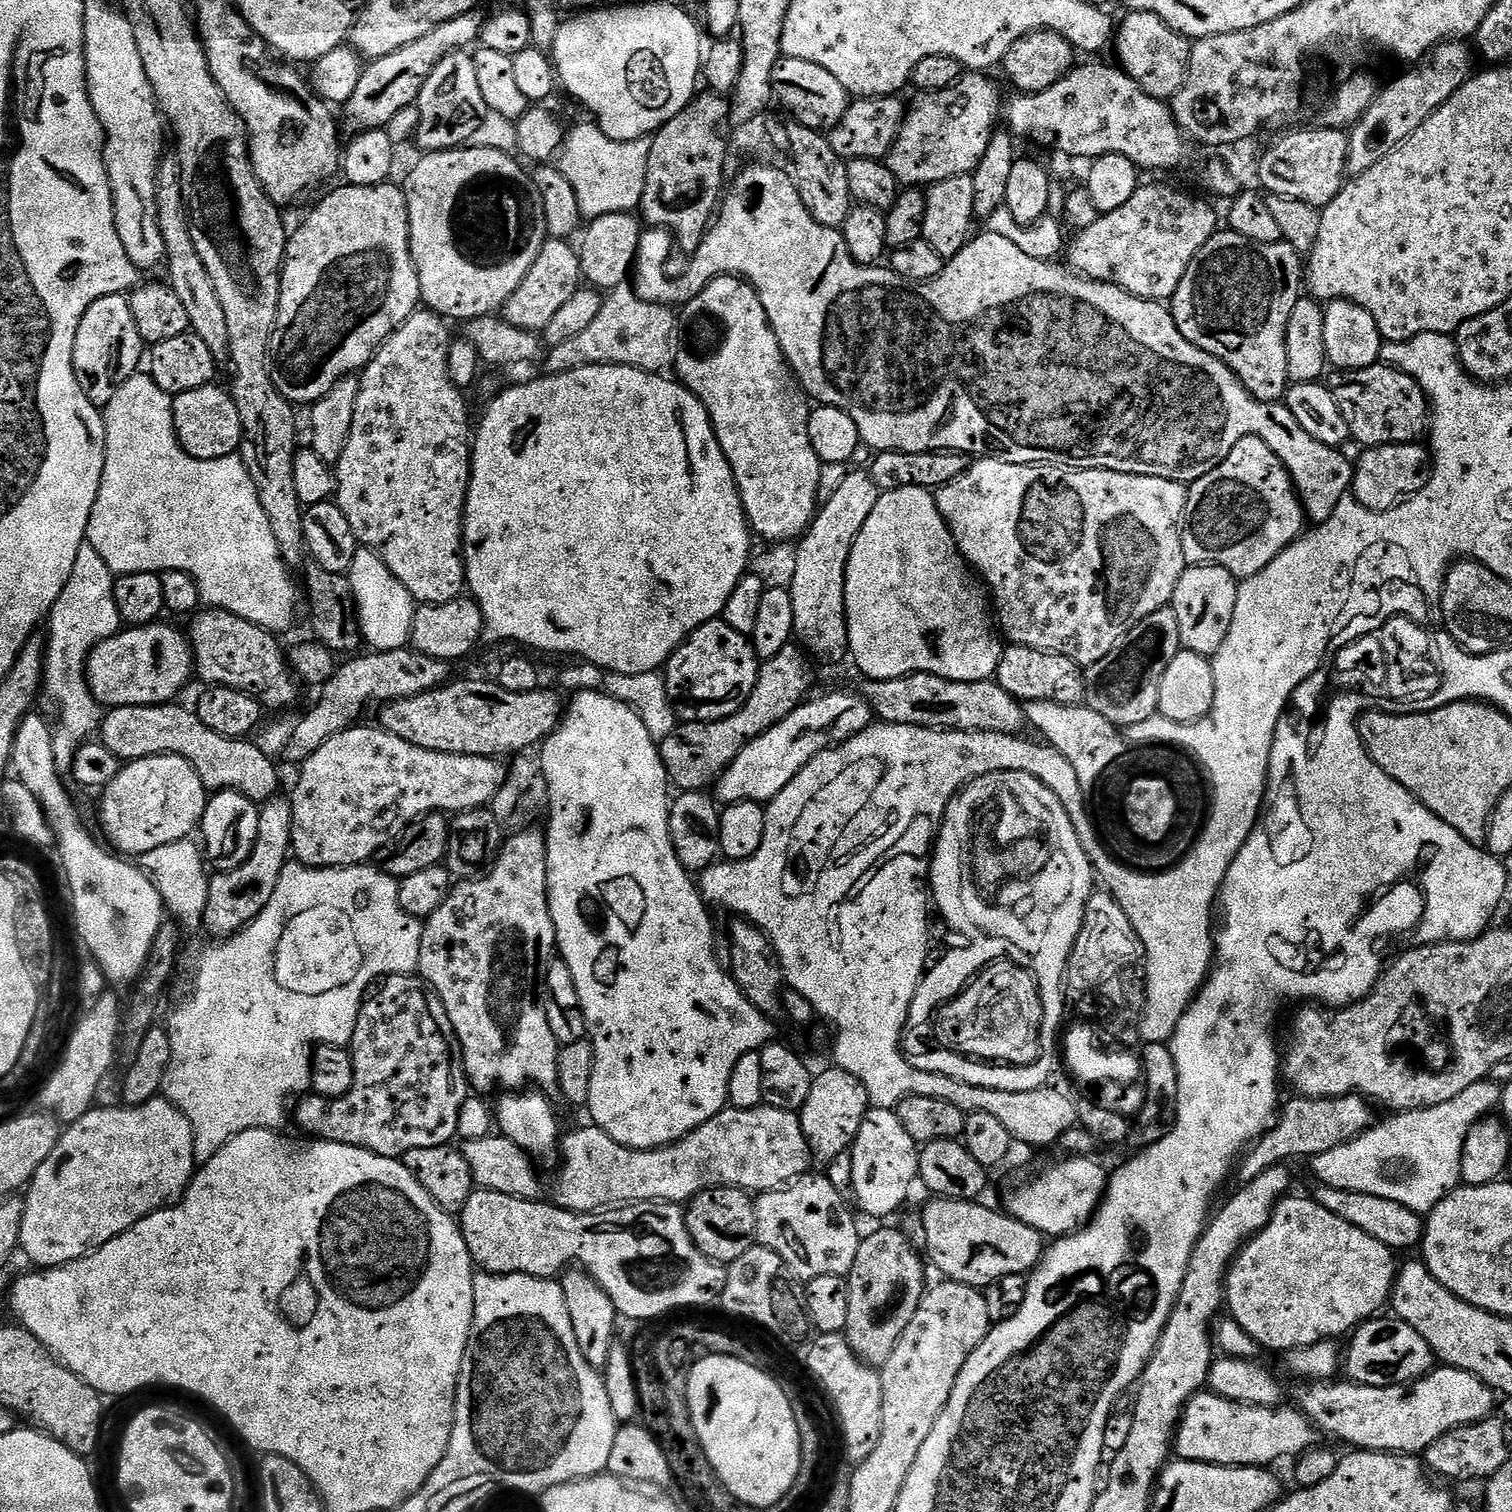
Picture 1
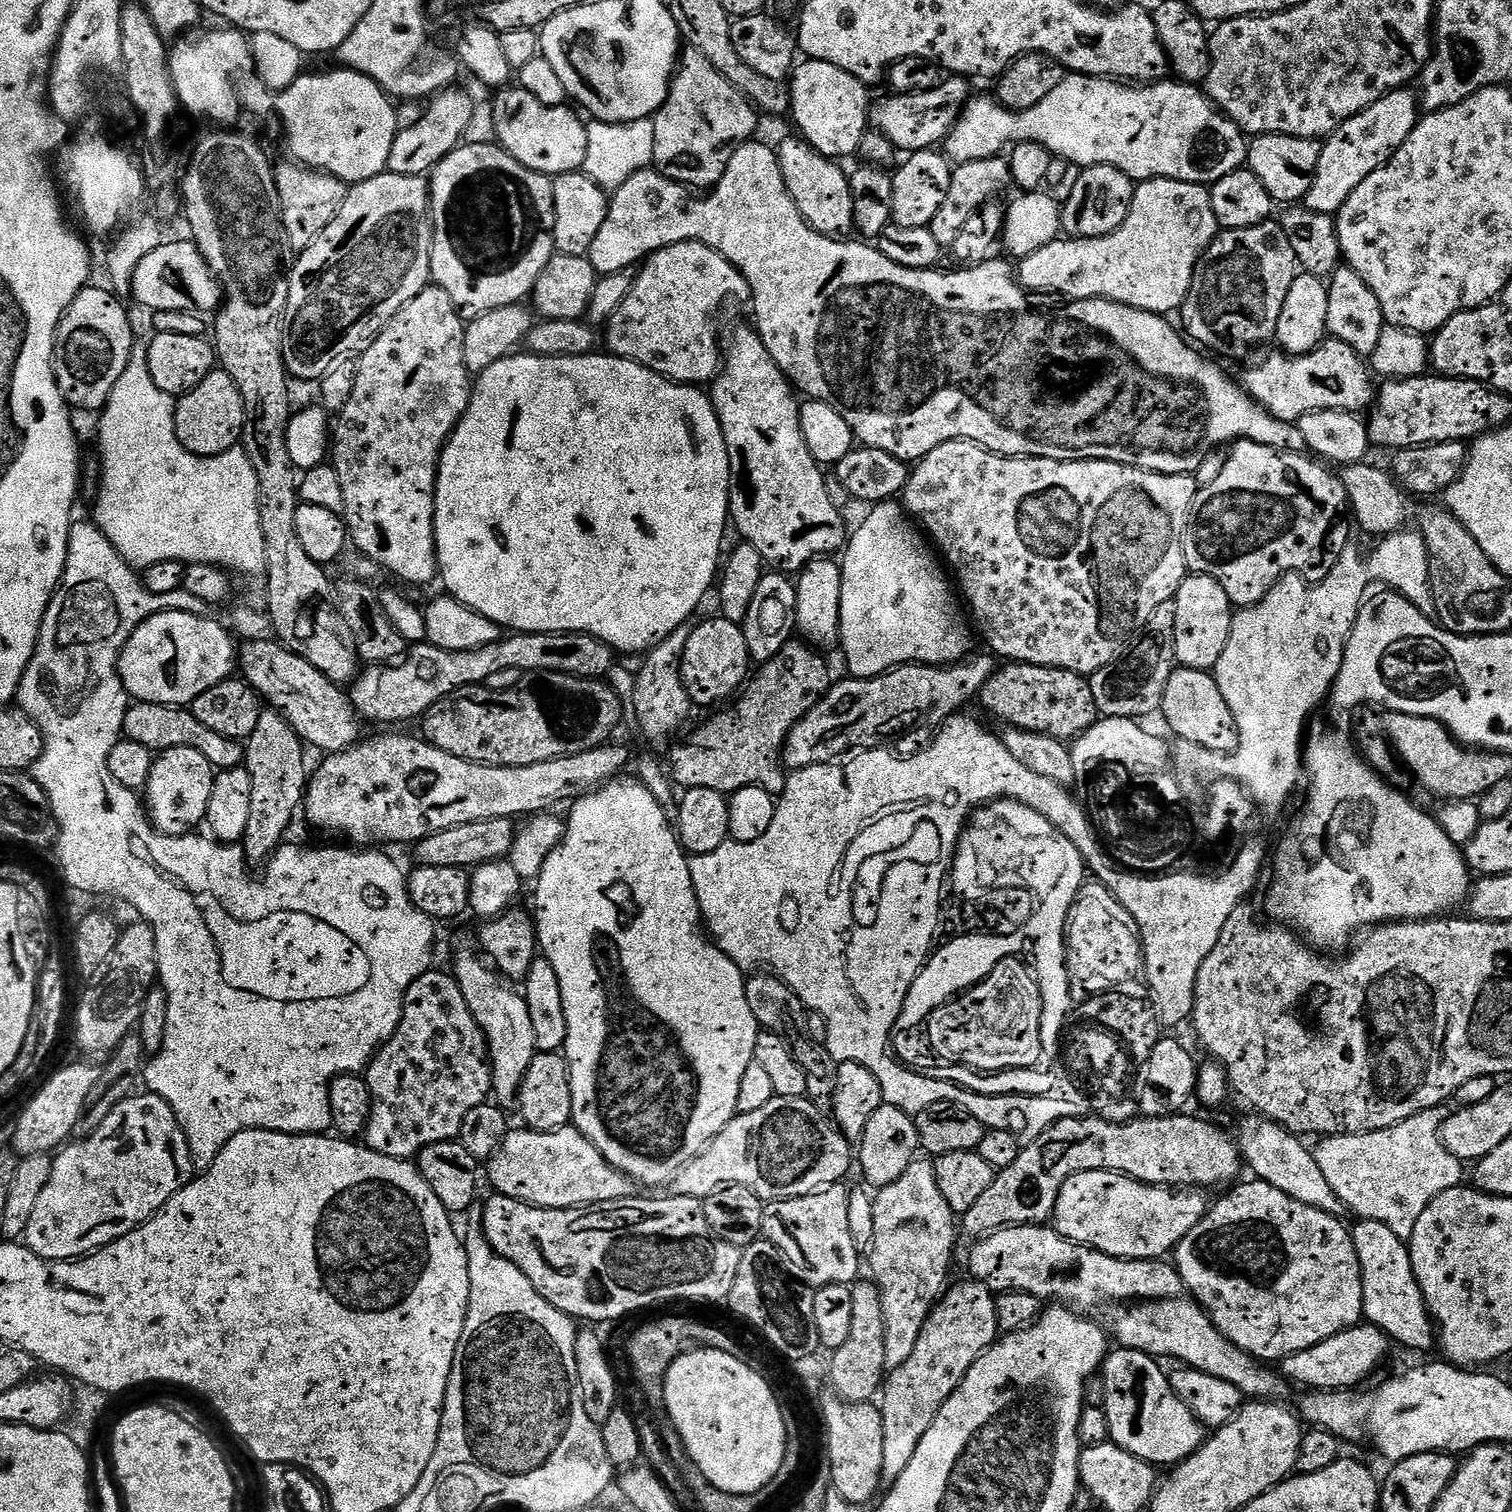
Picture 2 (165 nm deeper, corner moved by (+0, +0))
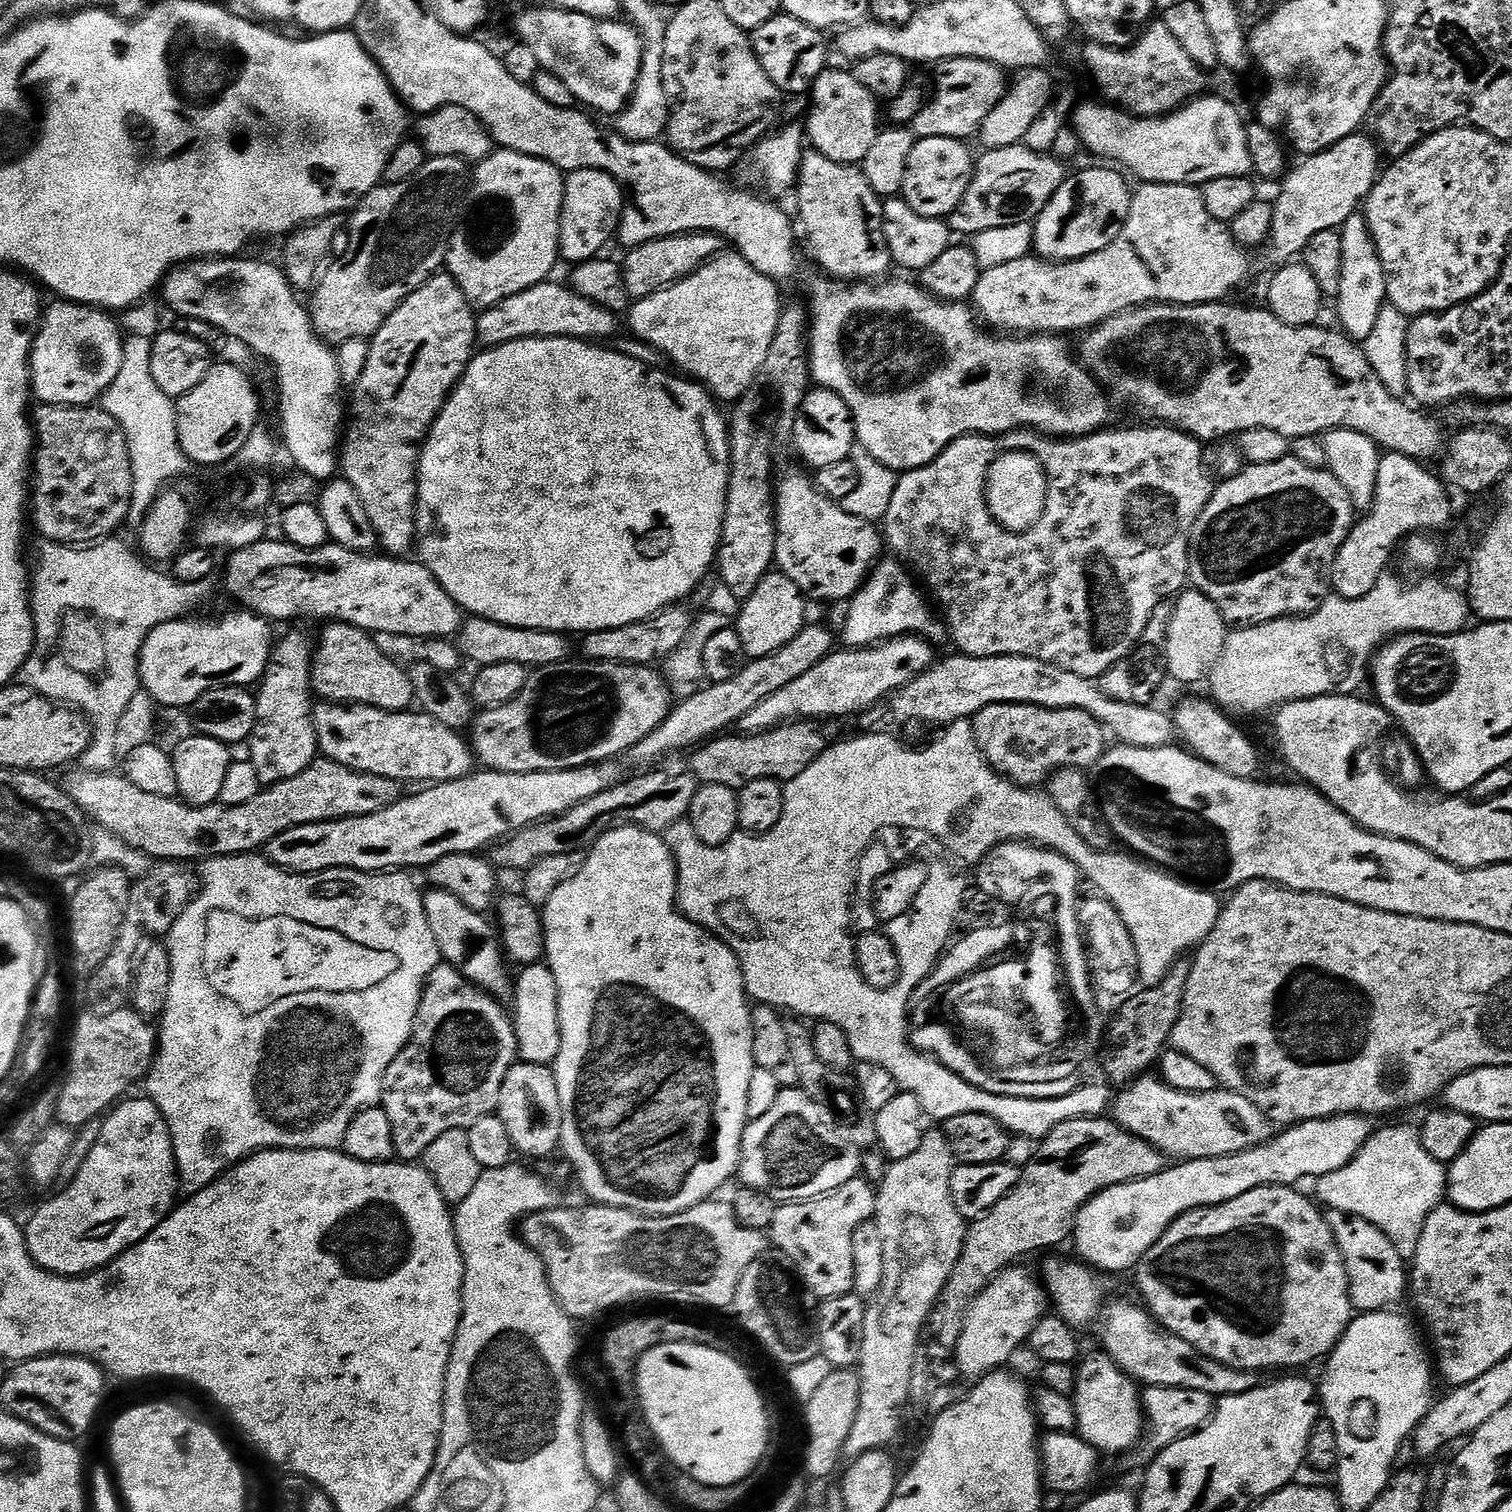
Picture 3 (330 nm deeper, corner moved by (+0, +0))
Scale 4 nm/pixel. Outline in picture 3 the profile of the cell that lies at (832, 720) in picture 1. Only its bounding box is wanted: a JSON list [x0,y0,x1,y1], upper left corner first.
[859,654,1178,748]

